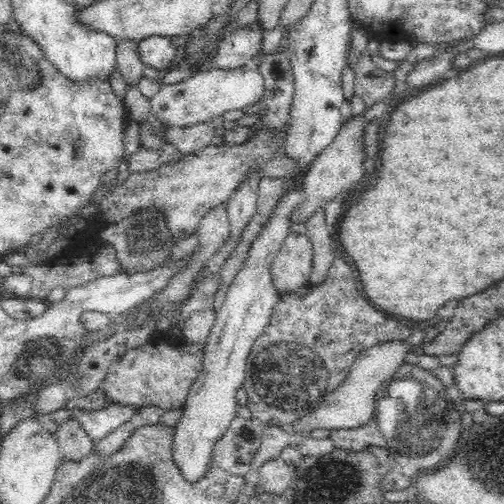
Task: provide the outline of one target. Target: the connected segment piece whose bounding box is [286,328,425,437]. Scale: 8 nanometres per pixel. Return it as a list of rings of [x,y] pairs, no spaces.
[[[414,328],[407,340],[387,341],[364,349],[356,358],[355,363],[352,364],[346,380],[334,392],[324,396],[324,400],[320,400],[320,404],[315,410],[312,410],[306,416],[301,416],[295,423],[287,425],[287,429],[300,434],[300,436],[310,437],[310,432],[316,430],[316,428],[340,430],[360,428],[360,426],[368,424],[375,413],[378,390],[382,390],[385,382],[393,376],[401,364],[405,363],[405,354],[422,344],[424,334],[424,329]]]

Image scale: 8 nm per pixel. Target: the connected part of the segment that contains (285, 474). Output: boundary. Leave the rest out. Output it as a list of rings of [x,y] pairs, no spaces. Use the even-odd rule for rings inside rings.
[[[278,457],[265,462],[260,468],[257,484],[264,492],[273,495],[282,494],[292,480],[293,469],[290,463]]]

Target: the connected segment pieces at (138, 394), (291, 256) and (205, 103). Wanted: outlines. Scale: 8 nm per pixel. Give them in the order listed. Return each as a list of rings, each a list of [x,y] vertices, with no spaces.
[[[156,331],[150,343],[138,349],[122,352],[121,359],[114,359],[108,367],[100,389],[106,393],[109,405],[120,404],[138,409],[156,407],[164,411],[180,409],[186,402],[190,385],[198,378],[203,367],[204,351],[202,345],[188,343],[184,351],[177,349],[175,335],[168,338],[164,332]]]
[[[306,233],[287,236],[272,263],[272,281],[279,296],[308,284],[312,254],[312,243]]]
[[[251,65],[234,70],[210,68],[200,71],[190,78],[175,84],[160,85],[160,90],[150,99],[150,109],[154,116],[172,127],[187,127],[214,117],[222,116],[230,110],[242,110],[261,100],[264,92],[263,75]]]

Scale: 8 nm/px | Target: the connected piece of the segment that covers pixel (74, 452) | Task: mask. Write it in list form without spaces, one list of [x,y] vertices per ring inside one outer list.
[[[68,418],[60,424],[55,439],[58,441],[62,458],[72,462],[88,456],[95,443],[95,440],[86,434],[82,425],[73,418]]]

